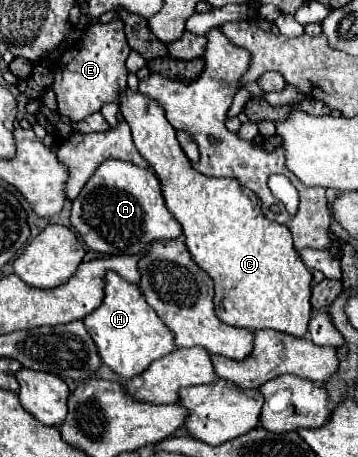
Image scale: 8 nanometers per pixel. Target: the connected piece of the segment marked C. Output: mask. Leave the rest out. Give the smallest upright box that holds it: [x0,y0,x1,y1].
[118,89,312,337]

